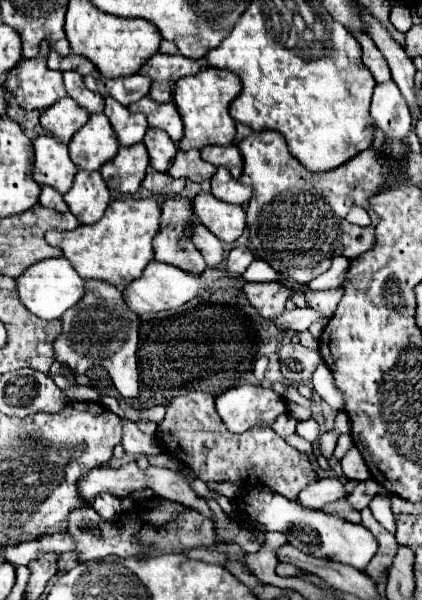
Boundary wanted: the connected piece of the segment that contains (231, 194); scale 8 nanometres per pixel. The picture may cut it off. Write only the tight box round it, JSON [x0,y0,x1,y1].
[211,167,251,205]

